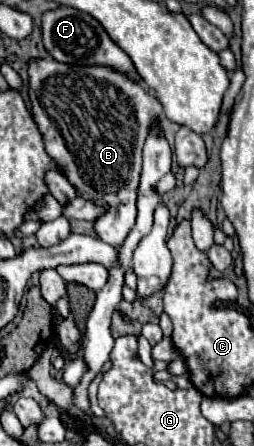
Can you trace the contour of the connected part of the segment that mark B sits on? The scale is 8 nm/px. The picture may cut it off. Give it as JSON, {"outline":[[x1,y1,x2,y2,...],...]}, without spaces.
{"outline":[[30,59,28,97,32,103,32,117,44,137,46,153,74,185,78,197,88,199,104,209,104,213,94,221,94,231,98,237,112,247,120,247,136,221,136,191,142,171,142,149,148,137,148,125,158,121,162,113,160,101,146,93,144,87,132,81,126,73,102,65,72,67,56,59]]}

